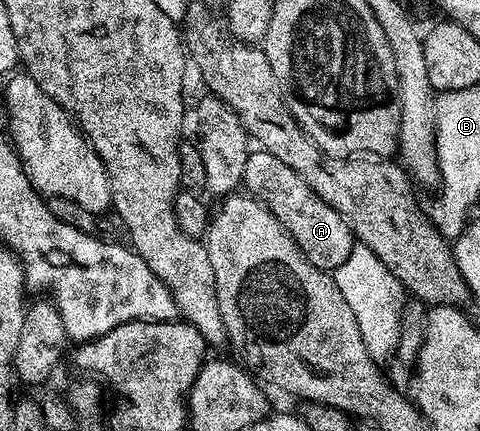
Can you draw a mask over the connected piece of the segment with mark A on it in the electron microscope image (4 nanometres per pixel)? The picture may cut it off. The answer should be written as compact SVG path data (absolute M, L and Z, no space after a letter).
M255 149L244 164L242 186L245 193L263 202L272 216L280 220L292 240L296 240L303 256L316 264L316 268L332 272L340 268L344 260L348 260L348 252L352 252L356 239L344 216L340 216L340 212L336 212L336 208L332 208L324 200L320 200L320 196L312 192L310 185L292 168L288 168L288 164L284 164L284 160L276 160L276 156L272 156L272 152L267 150Z

